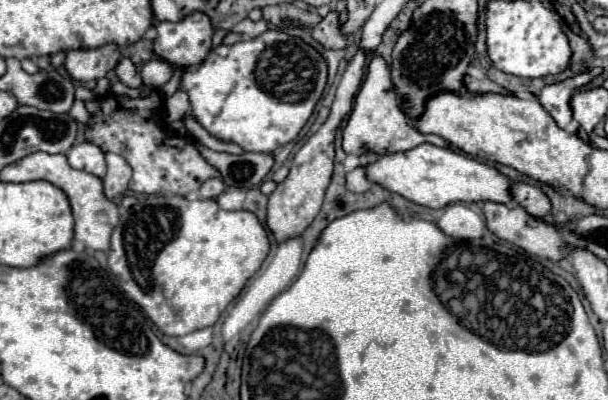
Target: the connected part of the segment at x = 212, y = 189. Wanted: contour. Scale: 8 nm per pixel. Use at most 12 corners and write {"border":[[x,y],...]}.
{"border":[[211,178],[201,186],[203,198],[217,198],[227,190],[221,178]]}

